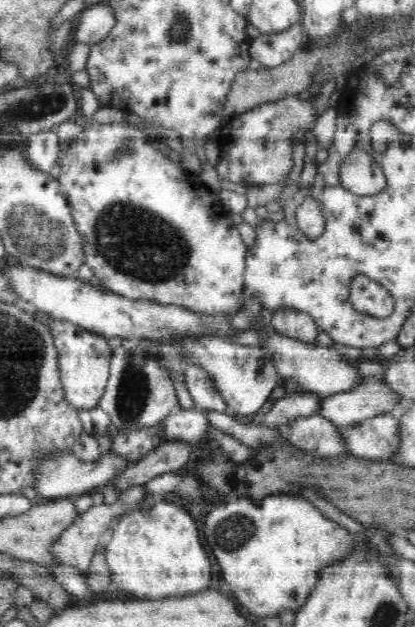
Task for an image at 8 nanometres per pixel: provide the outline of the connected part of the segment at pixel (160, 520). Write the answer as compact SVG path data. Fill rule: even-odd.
M161 499L147 510L137 508L121 516L104 540L102 552L114 587L129 592L136 599L184 597L201 592L211 582L211 562L199 538L199 524L189 509L173 500Z

